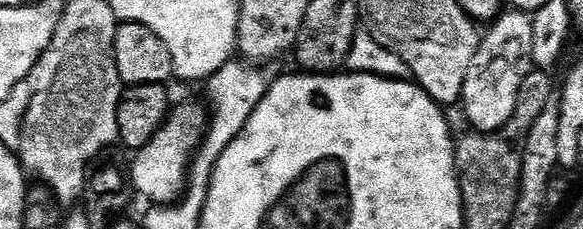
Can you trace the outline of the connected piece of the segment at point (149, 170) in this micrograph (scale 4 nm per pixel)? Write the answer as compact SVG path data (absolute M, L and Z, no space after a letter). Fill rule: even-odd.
M193 110L191 117L192 121L183 113L172 112L159 134L145 148L134 154L135 162L131 165L131 173L129 169L130 184L141 196L148 197L151 203L174 202L188 184L189 166L201 143L201 134L205 127L201 110Z

